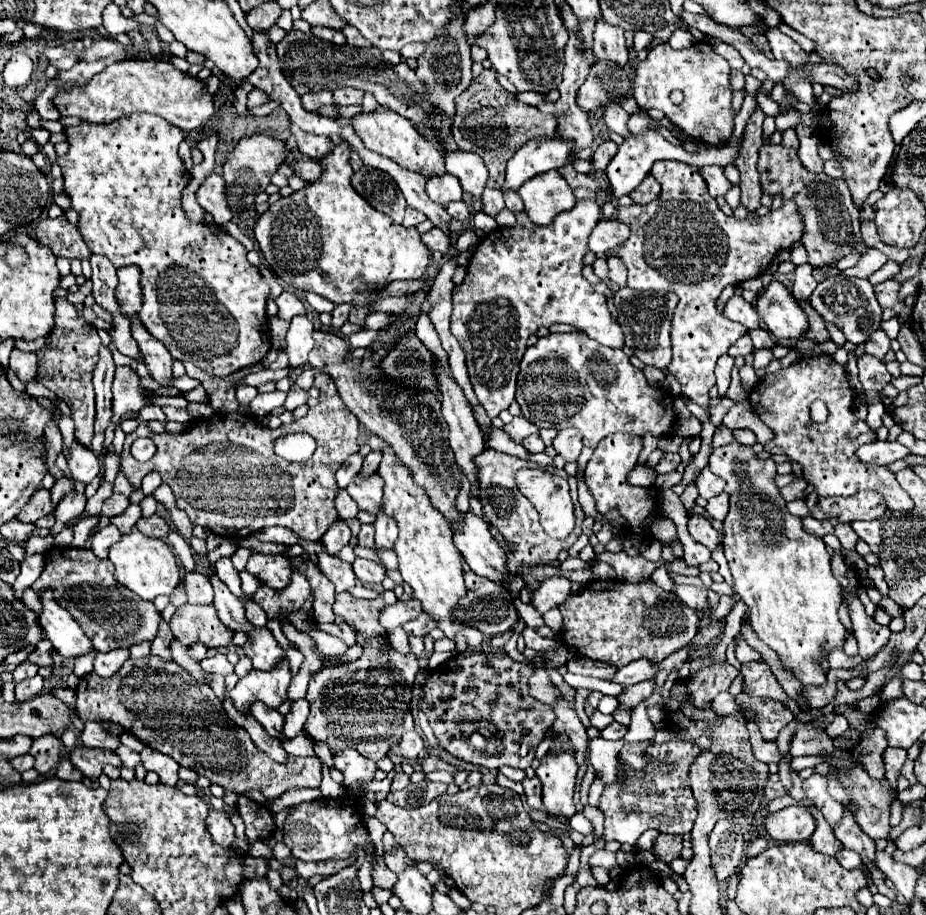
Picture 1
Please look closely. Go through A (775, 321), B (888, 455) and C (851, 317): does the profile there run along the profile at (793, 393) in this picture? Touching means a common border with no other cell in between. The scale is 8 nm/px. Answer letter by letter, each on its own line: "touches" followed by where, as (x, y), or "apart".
A: apart
B: touches (865, 461)
C: apart

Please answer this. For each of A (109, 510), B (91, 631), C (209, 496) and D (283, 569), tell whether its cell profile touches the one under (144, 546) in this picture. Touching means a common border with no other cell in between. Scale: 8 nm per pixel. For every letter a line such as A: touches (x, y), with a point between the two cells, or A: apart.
A: apart
B: touches (124, 585)
C: apart
D: apart

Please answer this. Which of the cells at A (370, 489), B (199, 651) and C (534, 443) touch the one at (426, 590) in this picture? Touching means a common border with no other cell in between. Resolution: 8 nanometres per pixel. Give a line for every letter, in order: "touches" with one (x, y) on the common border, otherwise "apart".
A: touches (383, 486)
B: apart
C: apart

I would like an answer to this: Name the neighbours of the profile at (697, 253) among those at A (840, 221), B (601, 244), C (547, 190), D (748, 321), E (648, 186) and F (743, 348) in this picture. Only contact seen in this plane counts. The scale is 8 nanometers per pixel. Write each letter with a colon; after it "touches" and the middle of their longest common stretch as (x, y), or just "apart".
A: touches (800, 216)
B: touches (626, 225)
C: apart
D: touches (734, 321)
E: touches (658, 194)
F: touches (735, 341)

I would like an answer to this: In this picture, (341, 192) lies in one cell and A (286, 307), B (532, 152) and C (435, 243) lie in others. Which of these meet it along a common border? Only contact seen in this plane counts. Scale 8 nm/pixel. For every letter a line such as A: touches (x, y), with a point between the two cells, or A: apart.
A: touches (291, 290)
B: apart
C: touches (424, 243)

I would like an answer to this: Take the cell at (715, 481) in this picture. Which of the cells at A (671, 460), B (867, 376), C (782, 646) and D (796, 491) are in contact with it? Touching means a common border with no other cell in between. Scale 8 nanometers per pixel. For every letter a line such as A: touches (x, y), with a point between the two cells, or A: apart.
A: apart
B: apart
C: touches (718, 475)
D: apart

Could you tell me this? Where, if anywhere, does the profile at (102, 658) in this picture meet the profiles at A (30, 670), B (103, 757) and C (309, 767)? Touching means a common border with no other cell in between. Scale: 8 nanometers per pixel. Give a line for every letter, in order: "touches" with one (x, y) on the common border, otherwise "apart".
A: apart
B: apart
C: touches (113, 673)

